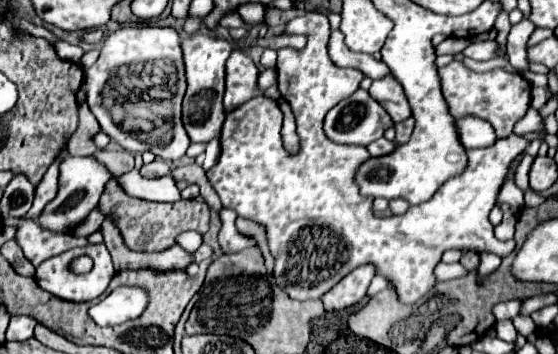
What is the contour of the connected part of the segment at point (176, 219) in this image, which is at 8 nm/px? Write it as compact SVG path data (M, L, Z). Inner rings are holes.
M112 179L100 199L100 211L104 215L112 215L114 223L120 227L124 241L130 249L136 251L162 251L174 245L174 239L178 233L194 229L198 233L208 231L208 219L210 219L210 209L202 201L176 201L176 203L152 203L144 199L136 199L124 193L124 189L118 185L116 179Z

